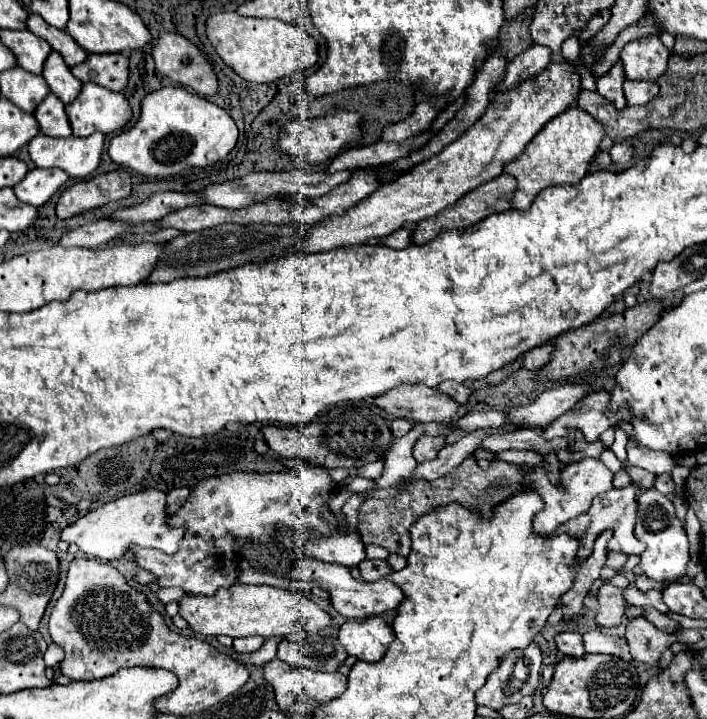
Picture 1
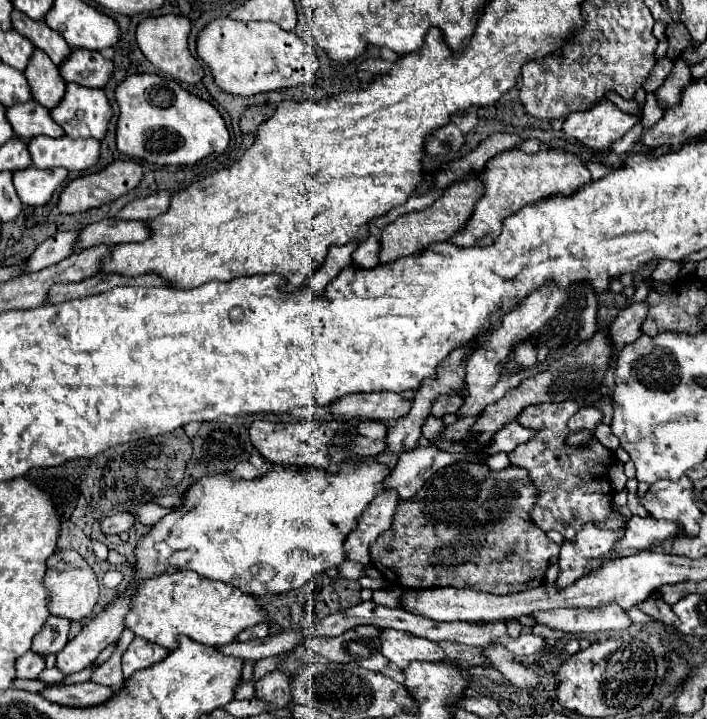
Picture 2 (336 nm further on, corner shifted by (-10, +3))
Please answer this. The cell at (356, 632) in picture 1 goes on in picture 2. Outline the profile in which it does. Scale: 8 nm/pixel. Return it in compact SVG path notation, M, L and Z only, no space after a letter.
M380 629L380 647L382 655L400 669L406 669L414 659L440 661L444 657L438 643L396 629Z

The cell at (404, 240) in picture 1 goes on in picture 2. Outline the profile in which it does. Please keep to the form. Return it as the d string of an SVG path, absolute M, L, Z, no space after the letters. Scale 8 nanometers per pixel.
M370 235L366 241L362 241L358 245L358 249L354 251L352 259L354 259L354 263L358 267L372 269L376 265L376 261L378 261L378 251L380 251L380 243L378 243L376 235Z

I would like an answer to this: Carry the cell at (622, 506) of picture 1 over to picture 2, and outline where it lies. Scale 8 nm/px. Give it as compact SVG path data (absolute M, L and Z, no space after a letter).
M586 523L582 531L578 531L574 541L564 541L560 545L560 573L556 579L558 587L572 585L578 579L578 569L586 569L592 565L594 559L614 557L614 545L624 535L624 527L620 531L600 529L594 523Z

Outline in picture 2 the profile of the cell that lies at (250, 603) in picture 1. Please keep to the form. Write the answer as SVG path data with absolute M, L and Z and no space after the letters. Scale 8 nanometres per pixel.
M176 571L176 573L164 573L160 577L152 577L146 583L142 583L142 587L136 593L136 599L132 603L130 613L126 615L126 625L138 635L144 637L152 643L158 643L162 647L168 649L176 649L178 647L178 635L186 635L198 643L204 645L226 645L230 641L236 639L236 635L240 631L244 631L246 627L254 627L260 623L270 623L270 617L264 609L264 605L256 599L250 597L246 593L242 593L238 587L230 587L228 583L220 583L220 581L208 581L204 577L200 577L194 571Z

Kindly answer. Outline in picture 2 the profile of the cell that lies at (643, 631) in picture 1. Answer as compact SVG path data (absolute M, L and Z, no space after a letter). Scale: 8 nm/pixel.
M650 595L642 605L640 605L640 609L648 615L648 617L652 617L654 621L660 621L660 623L664 623L664 625L674 625L676 623L676 615L674 615L674 611L670 609L670 605L666 605L658 595Z

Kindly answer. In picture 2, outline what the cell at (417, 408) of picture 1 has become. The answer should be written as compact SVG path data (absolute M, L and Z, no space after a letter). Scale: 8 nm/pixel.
M390 391L358 393L358 395L346 395L344 399L338 399L336 403L330 405L330 411L336 415L364 417L390 425L400 417L408 415L410 401L404 399L400 393L390 393Z

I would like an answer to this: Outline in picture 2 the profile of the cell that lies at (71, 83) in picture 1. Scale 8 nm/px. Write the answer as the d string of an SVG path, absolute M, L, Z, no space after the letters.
M42 49L34 51L24 73L32 87L34 101L42 103L46 109L54 109L62 101L66 93L66 81Z

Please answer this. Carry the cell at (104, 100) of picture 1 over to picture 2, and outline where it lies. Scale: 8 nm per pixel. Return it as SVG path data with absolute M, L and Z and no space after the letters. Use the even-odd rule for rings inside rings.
M68 83L64 99L50 111L50 115L58 125L62 125L68 137L104 139L108 123L112 119L112 107L104 89L90 89L78 87L78 83ZM78 109L82 109L86 115L78 127L72 127L68 121Z

